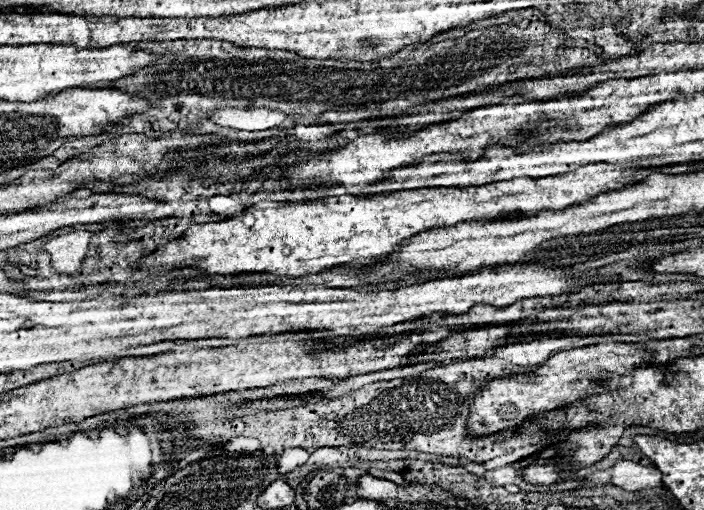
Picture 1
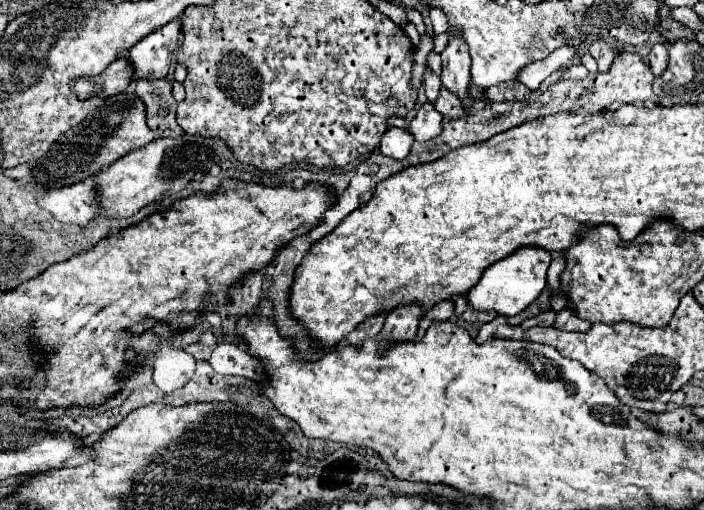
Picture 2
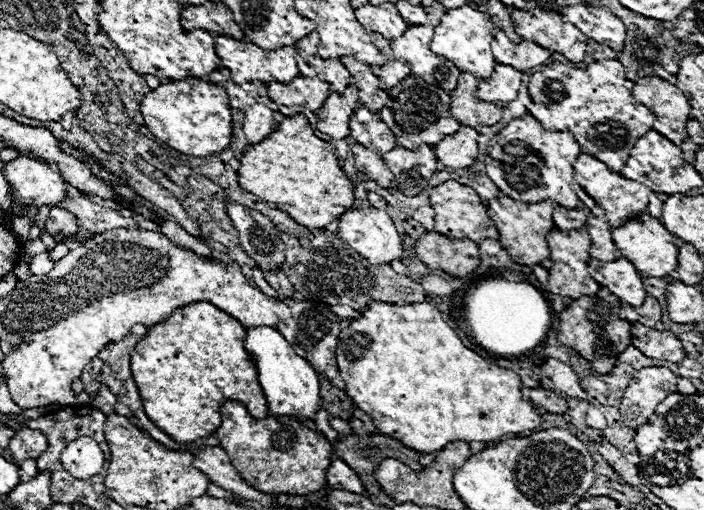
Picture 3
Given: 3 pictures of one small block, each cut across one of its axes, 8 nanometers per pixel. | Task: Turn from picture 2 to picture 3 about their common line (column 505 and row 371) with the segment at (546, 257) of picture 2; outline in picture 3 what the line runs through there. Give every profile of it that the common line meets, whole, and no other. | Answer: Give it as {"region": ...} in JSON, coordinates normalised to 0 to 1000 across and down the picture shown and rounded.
{"region":[[[366,639],[352,643],[349,651],[349,686],[361,694],[366,714],[366,745],[375,765],[384,812],[389,816],[420,816],[423,824],[446,824],[449,808],[455,804],[455,761],[452,761],[452,733],[440,718],[438,706],[423,698],[415,678],[403,667],[403,659],[384,643]]]}

